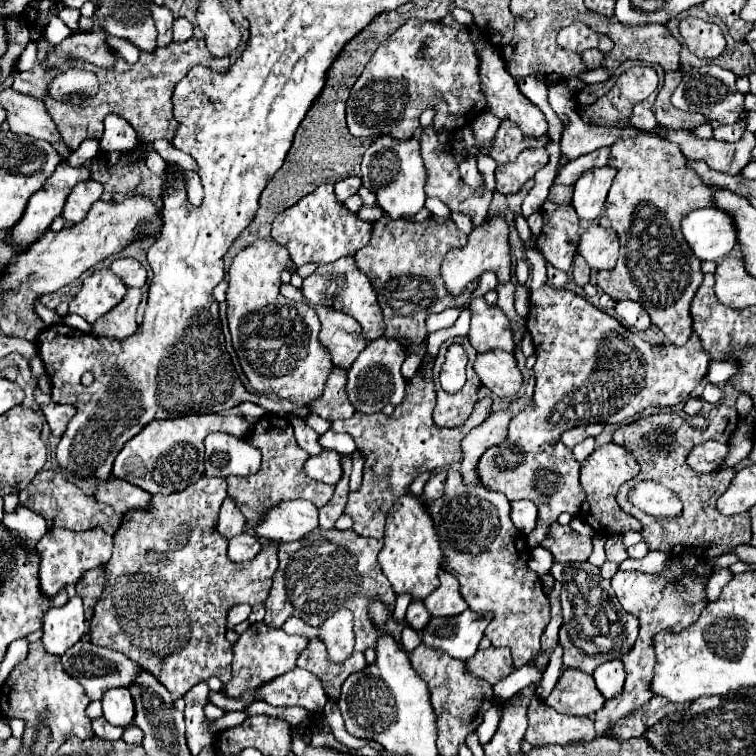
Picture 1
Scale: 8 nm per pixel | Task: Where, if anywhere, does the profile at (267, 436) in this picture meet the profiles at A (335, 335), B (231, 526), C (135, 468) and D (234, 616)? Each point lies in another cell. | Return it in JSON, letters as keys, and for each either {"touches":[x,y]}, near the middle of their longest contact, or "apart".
{"A":"apart","B":{"touches":[240,511]},"C":{"touches":[248,432]},"D":"apart"}

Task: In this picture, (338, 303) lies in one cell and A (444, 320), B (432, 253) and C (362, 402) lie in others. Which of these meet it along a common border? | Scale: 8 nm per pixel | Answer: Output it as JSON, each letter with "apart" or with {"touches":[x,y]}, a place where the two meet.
{"A":"apart","B":{"touches":[374,291]},"C":{"touches":[376,338]}}

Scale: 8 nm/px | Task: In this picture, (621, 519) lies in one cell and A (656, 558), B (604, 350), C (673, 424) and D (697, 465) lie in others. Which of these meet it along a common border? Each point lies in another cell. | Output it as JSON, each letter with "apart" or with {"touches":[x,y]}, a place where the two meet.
{"A":"apart","B":{"touches":[582,487]},"C":{"touches":[627,481]},"D":"apart"}

